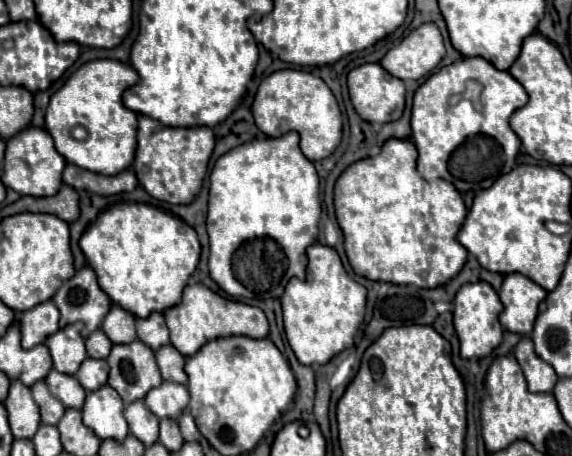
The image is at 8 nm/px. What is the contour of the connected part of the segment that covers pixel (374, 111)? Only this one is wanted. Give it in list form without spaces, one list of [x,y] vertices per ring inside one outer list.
[[[369,62],[353,68],[347,74],[347,88],[349,88],[349,98],[363,120],[385,124],[401,118],[405,108],[405,84],[399,78],[391,76],[387,70],[383,70],[379,64]]]

